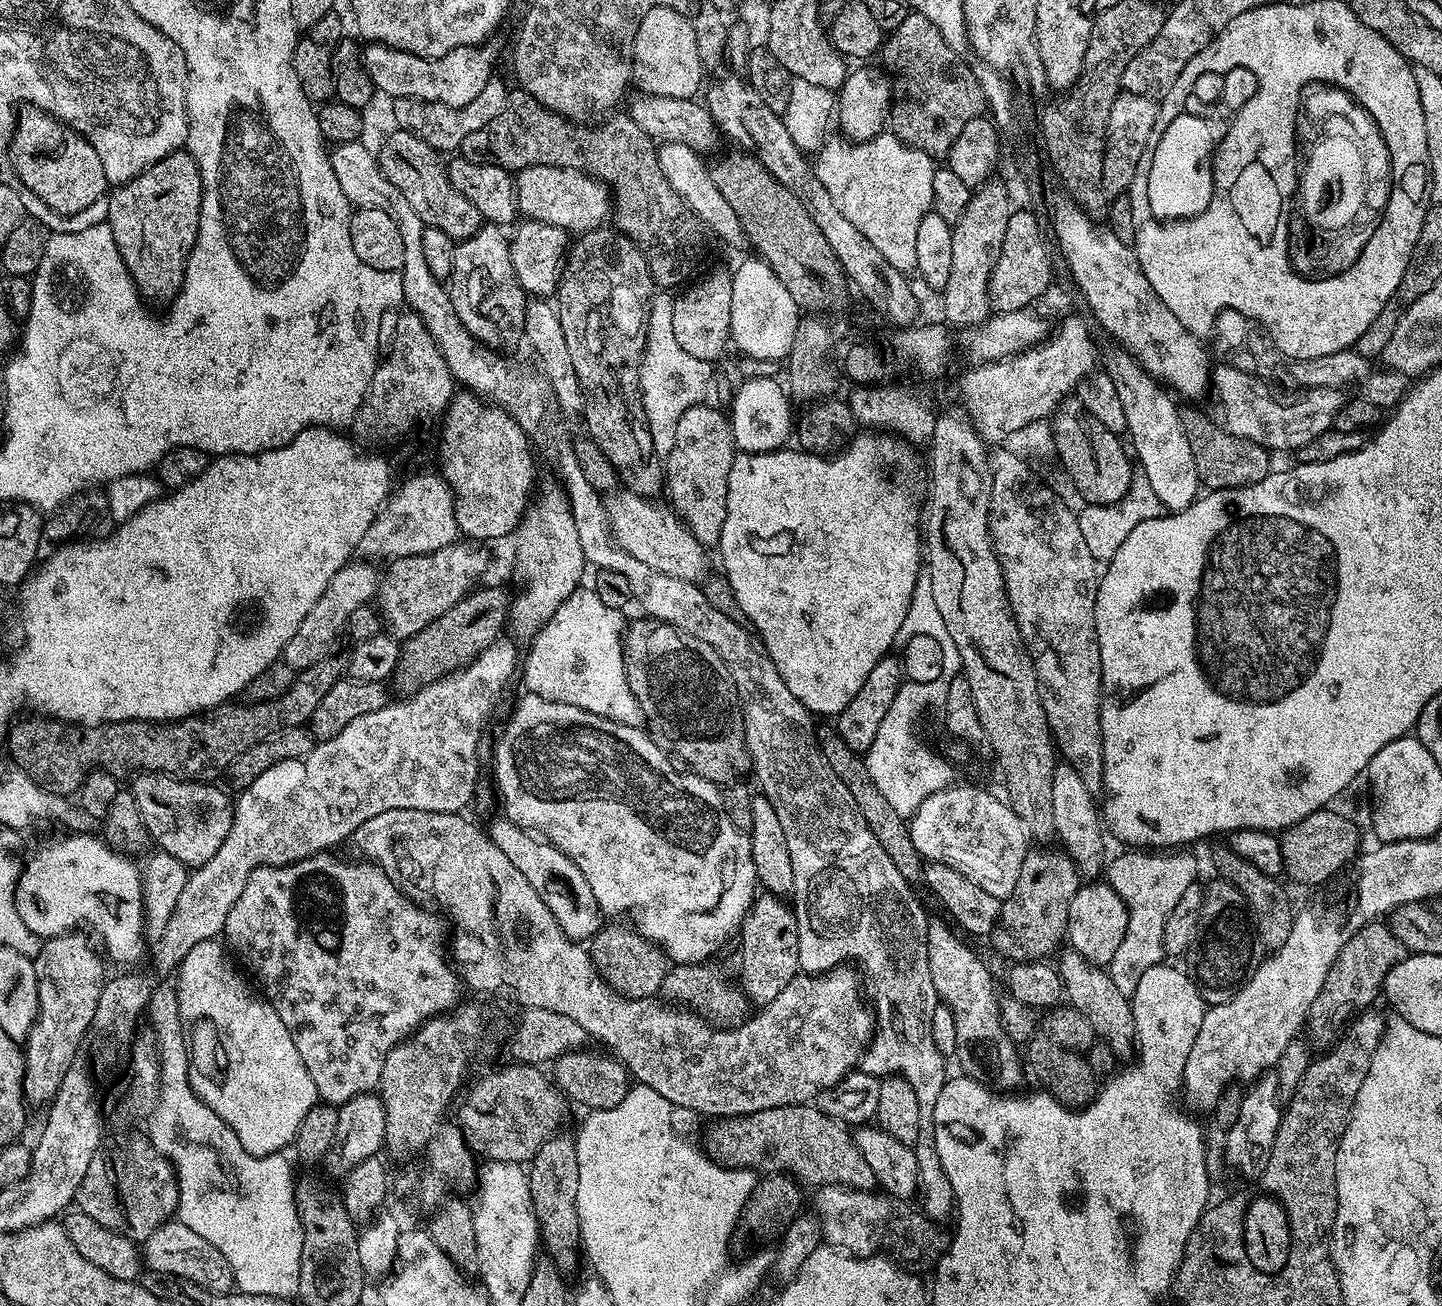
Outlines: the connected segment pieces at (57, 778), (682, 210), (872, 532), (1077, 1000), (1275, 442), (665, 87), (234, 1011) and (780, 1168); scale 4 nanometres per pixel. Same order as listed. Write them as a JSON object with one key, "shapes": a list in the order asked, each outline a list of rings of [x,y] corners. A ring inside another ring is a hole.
{"shapes":[[[[332,654],[324,656],[318,662],[314,662],[314,666],[303,669],[297,675],[294,686],[290,686],[290,690],[286,690],[286,694],[282,694],[282,698],[277,700],[262,702],[261,704],[229,702],[220,704],[217,708],[210,709],[209,712],[197,712],[195,716],[187,716],[185,720],[167,722],[114,720],[104,722],[104,730],[99,730],[102,732],[100,736],[104,738],[104,748],[106,748],[104,752],[62,752],[62,750],[50,752],[48,731],[43,729],[36,732],[34,722],[32,722],[32,732],[28,732],[28,744],[24,744],[24,748],[28,748],[28,756],[24,756],[24,764],[28,764],[28,771],[25,774],[39,788],[45,788],[47,792],[67,797],[79,793],[82,782],[93,770],[109,772],[117,778],[125,778],[124,776],[132,778],[142,772],[160,772],[163,776],[174,776],[182,780],[215,781],[217,779],[215,776],[219,772],[227,773],[231,769],[232,763],[242,754],[246,754],[246,750],[250,750],[250,746],[270,738],[270,734],[274,734],[278,730],[303,728],[311,721],[314,710],[318,710],[322,698],[326,698],[327,692],[334,687],[334,682],[338,682],[345,675],[345,661],[343,659],[335,660],[334,656]]],[[[512,90],[506,106],[502,106],[502,114],[494,122],[486,122],[482,130],[466,134],[458,152],[470,162],[493,164],[513,174],[530,166],[562,166],[601,180],[614,197],[614,227],[642,250],[653,285],[660,290],[687,285],[696,276],[696,267],[708,248],[708,227],[690,210],[674,186],[666,182],[652,137],[628,115],[616,115],[609,115],[595,126],[576,124],[542,106],[528,92]]],[[[883,430],[858,432],[835,454],[777,450],[740,452],[733,456],[730,482],[726,490],[726,522],[722,526],[722,538],[718,545],[720,560],[724,563],[723,575],[727,576],[734,590],[734,598],[738,598],[738,606],[742,606],[742,614],[746,614],[748,624],[766,646],[774,666],[778,666],[778,674],[782,674],[782,682],[790,686],[790,694],[794,694],[794,698],[798,698],[798,702],[802,702],[802,706],[806,706],[817,717],[839,716],[850,698],[858,694],[870,670],[874,670],[880,659],[893,651],[892,643],[896,636],[901,635],[900,627],[912,601],[916,580],[922,574],[922,513],[930,496],[930,472],[925,457],[923,460],[916,453],[919,451],[902,436]]],[[[1070,946],[1065,947],[1059,956],[1060,961],[1055,961],[1054,967],[1060,974],[1060,981],[1064,983],[1064,996],[1067,1003],[1082,1013],[1086,1022],[1090,1022],[1097,1037],[1110,1046],[1115,1056],[1131,1057],[1136,1043],[1136,1027],[1129,997],[1118,994],[1111,976],[1103,967],[1082,958]]],[[[1223,362],[1217,365],[1210,372],[1210,392],[1216,395],[1215,415],[1220,427],[1273,453],[1292,454],[1296,449],[1306,446],[1306,442],[1318,438],[1318,434],[1332,427],[1334,414],[1338,414],[1346,399],[1345,393],[1339,388],[1310,388],[1297,395],[1300,397],[1293,404],[1279,404],[1268,389],[1271,388],[1269,381],[1260,380],[1254,374],[1246,374]]],[[[649,8],[634,38],[631,83],[637,84],[641,93],[650,96],[691,100],[697,95],[695,92],[699,90],[704,75],[706,69],[700,61],[698,38],[688,17],[672,8]]],[[[219,939],[198,942],[180,964],[180,981],[174,984],[180,1021],[188,1038],[188,1082],[198,1098],[238,1134],[238,1142],[242,1142],[247,1152],[274,1156],[295,1141],[303,1118],[318,1103],[316,1087],[310,1079],[310,1070],[306,1070],[306,1062],[302,1062],[294,1046],[294,1038],[290,1038],[290,1030],[278,1018],[278,1010],[259,991],[252,992],[251,986],[240,977],[241,969],[232,965],[229,949],[220,943]]],[[[811,1103],[778,1106],[770,1110],[758,1110],[749,1116],[730,1116],[717,1119],[702,1139],[702,1147],[714,1163],[723,1168],[751,1168],[757,1174],[787,1173],[801,1185],[842,1184],[850,1188],[872,1190],[877,1187],[874,1170],[866,1166],[866,1158],[858,1150],[856,1141],[845,1125],[837,1124],[822,1114]]]]}

